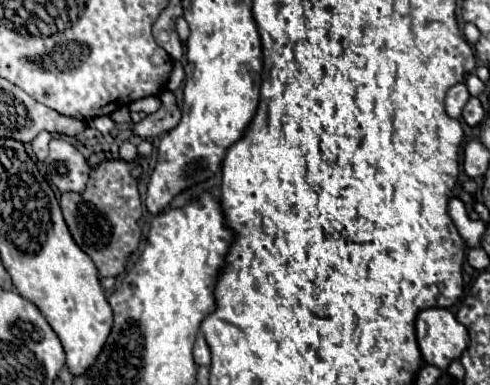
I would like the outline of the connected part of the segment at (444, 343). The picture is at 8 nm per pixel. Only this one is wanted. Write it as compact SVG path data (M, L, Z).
M426 309L416 319L418 347L426 363L446 369L450 361L460 359L470 337L462 323L448 309Z

